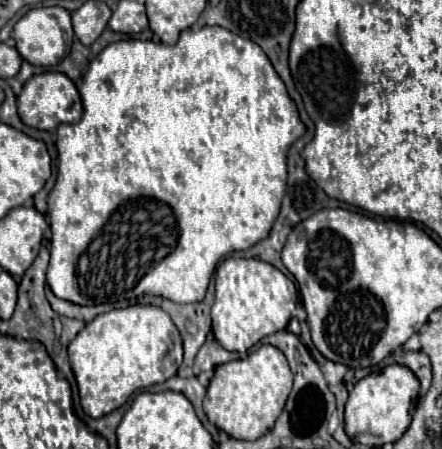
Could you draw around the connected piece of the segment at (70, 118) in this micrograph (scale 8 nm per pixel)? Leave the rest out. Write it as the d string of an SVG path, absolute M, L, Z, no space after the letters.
M44 72L44 74L36 74L32 76L20 96L18 96L18 116L24 124L38 128L38 130L56 130L58 124L62 122L80 122L82 116L82 100L80 94L74 86L74 82L60 72Z

